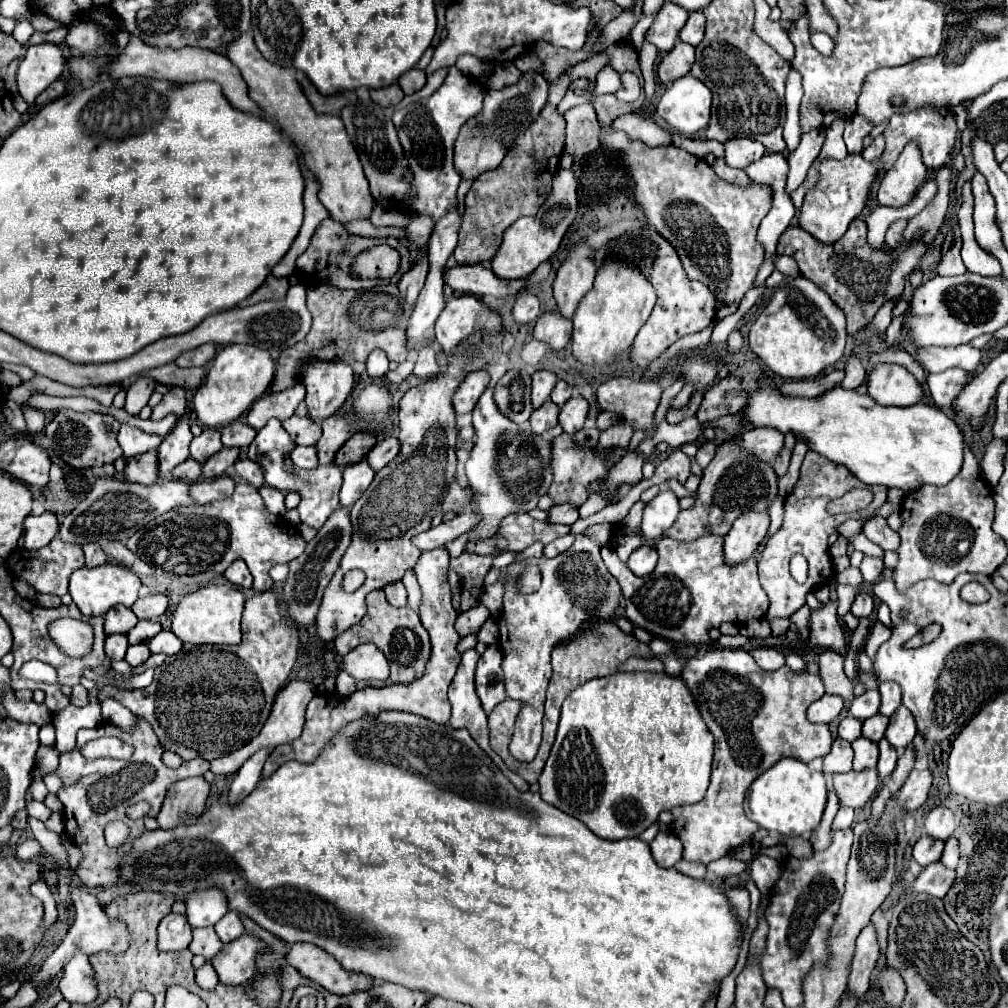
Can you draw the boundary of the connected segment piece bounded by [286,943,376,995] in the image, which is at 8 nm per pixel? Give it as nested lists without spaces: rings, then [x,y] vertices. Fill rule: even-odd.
[[[296,943],[286,955],[286,963],[296,967],[304,977],[322,985],[334,995],[350,995],[356,991],[370,991],[376,983],[364,975],[350,975],[332,957],[324,955],[320,947]]]

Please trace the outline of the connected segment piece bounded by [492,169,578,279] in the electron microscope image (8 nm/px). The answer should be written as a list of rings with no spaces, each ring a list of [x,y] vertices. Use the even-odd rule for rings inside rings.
[[[560,169],[556,175],[556,183],[552,183],[552,195],[548,203],[540,207],[536,217],[520,217],[516,219],[502,237],[502,245],[492,257],[492,271],[500,279],[524,279],[528,277],[540,263],[548,261],[550,255],[560,247],[560,241],[574,221],[578,211],[578,197],[576,197],[576,179],[574,171]]]

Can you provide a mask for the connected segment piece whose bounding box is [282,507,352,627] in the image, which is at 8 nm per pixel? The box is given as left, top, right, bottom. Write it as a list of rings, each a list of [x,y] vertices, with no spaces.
[[[338,507],[324,527],[318,531],[318,535],[308,543],[304,555],[300,559],[294,559],[290,563],[290,575],[286,579],[286,587],[282,589],[282,603],[286,605],[286,615],[290,621],[296,621],[296,625],[312,625],[320,607],[322,591],[330,583],[334,571],[340,567],[340,559],[344,551],[348,549],[352,541],[352,523],[350,523],[350,511],[344,507]]]

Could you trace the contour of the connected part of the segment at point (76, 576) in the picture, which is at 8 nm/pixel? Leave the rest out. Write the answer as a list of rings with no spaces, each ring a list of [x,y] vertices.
[[[106,563],[106,565],[94,567],[94,569],[82,567],[82,569],[74,571],[70,577],[70,595],[84,615],[104,615],[114,605],[132,607],[134,601],[138,599],[140,585],[142,585],[140,579],[130,569],[126,569],[122,565]]]

